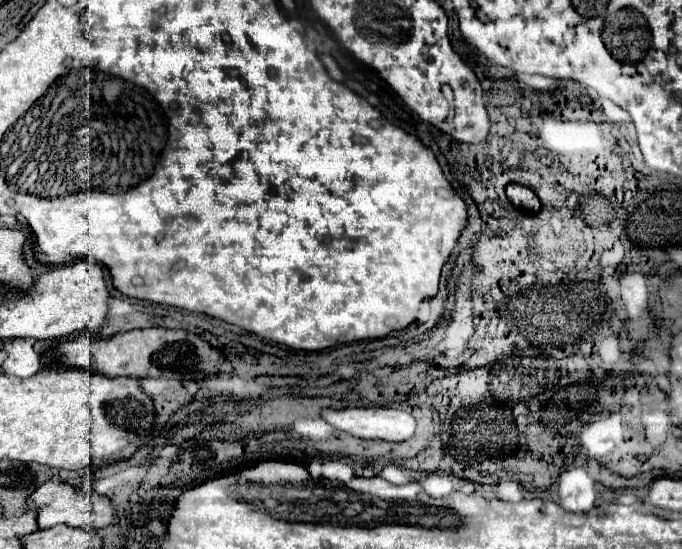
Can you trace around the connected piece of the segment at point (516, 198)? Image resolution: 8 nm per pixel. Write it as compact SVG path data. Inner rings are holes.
M511 183L507 187L507 199L513 203L515 209L525 209L529 213L539 213L539 209L541 209L541 203L539 203L539 197L535 195L535 191L525 185Z

